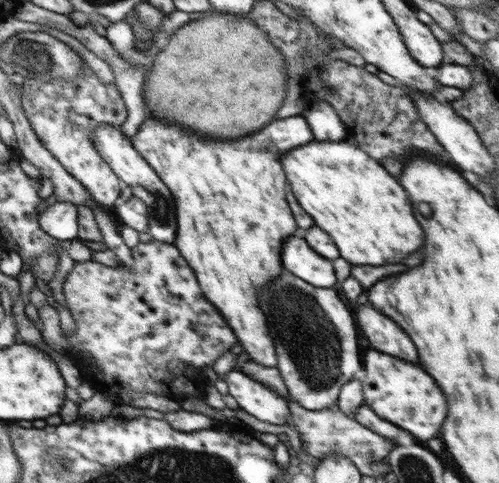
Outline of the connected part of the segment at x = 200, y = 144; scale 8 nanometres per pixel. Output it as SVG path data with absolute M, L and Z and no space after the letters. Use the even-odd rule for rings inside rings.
M150 113L146 116L135 136L131 137L132 143L168 186L174 198L177 207L174 246L193 269L202 293L232 328L249 359L258 365L277 367L275 341L270 337L258 295L282 275L282 243L298 229L284 195L288 190L288 180L281 159L294 147L315 140L308 122L301 115L286 117L238 141L214 141L196 137L178 125L150 119Z

